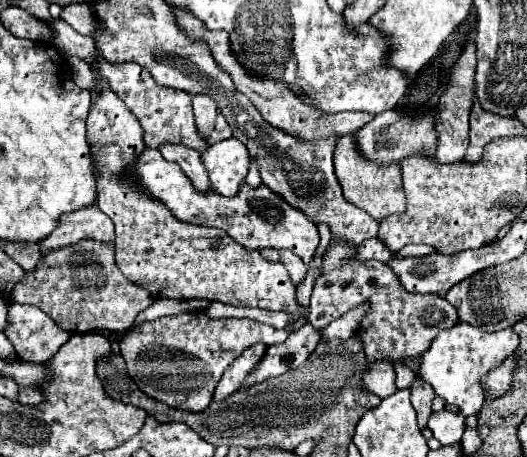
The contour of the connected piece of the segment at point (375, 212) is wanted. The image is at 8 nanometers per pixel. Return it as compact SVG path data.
M344 135L342 139L338 139L336 149L334 149L334 167L336 167L336 177L340 181L340 187L344 191L346 201L364 209L370 217L380 221L384 215L388 217L392 213L404 213L406 197L400 189L400 167L398 167L398 163L376 165L374 161L364 161L364 155L360 153L360 149L356 145L356 137Z

